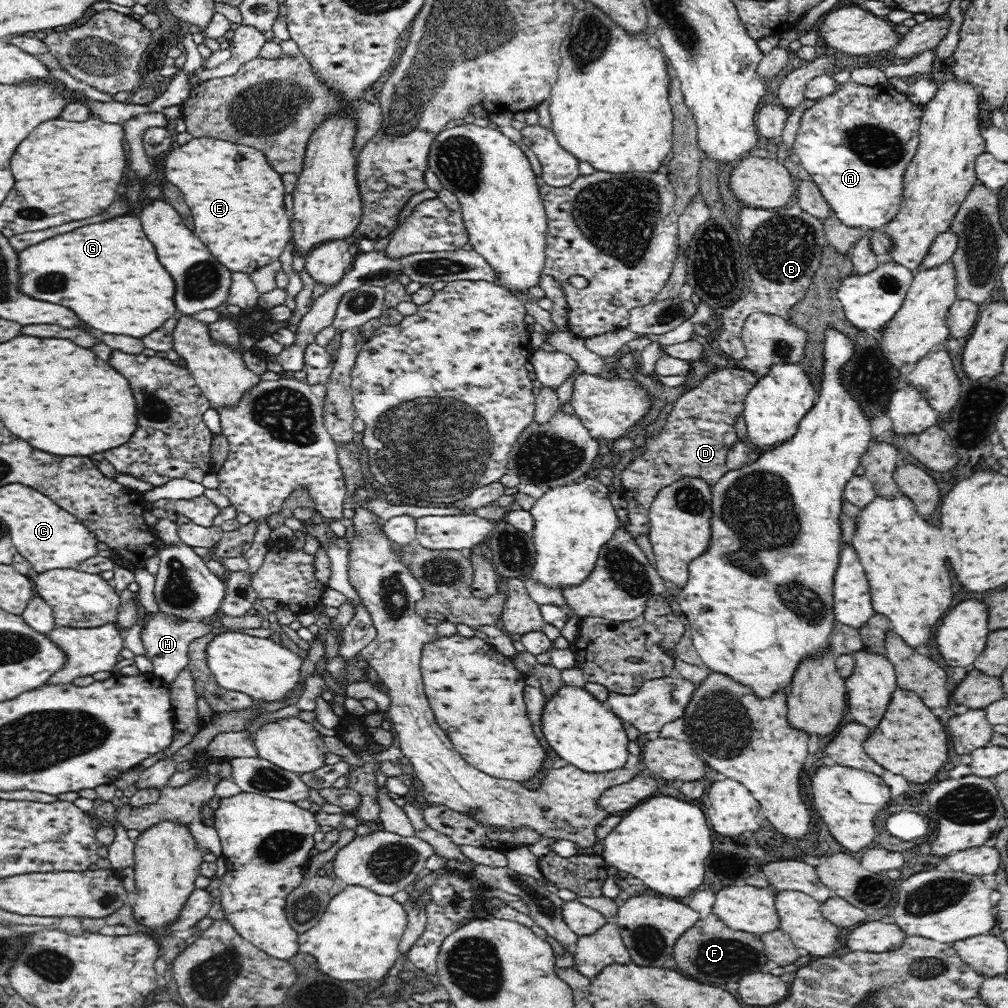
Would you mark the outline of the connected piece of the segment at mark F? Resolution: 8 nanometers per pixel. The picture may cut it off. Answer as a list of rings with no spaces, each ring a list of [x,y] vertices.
[[[713,912],[704,920],[698,919],[692,928],[688,928],[676,940],[673,958],[677,962],[676,972],[682,972],[684,976],[712,986],[726,986],[728,982],[750,972],[760,972],[767,962],[764,943],[758,935],[732,930]]]

